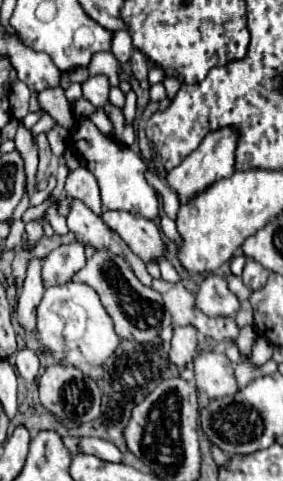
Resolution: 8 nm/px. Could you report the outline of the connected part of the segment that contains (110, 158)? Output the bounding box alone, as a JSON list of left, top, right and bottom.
[72,119,160,221]

